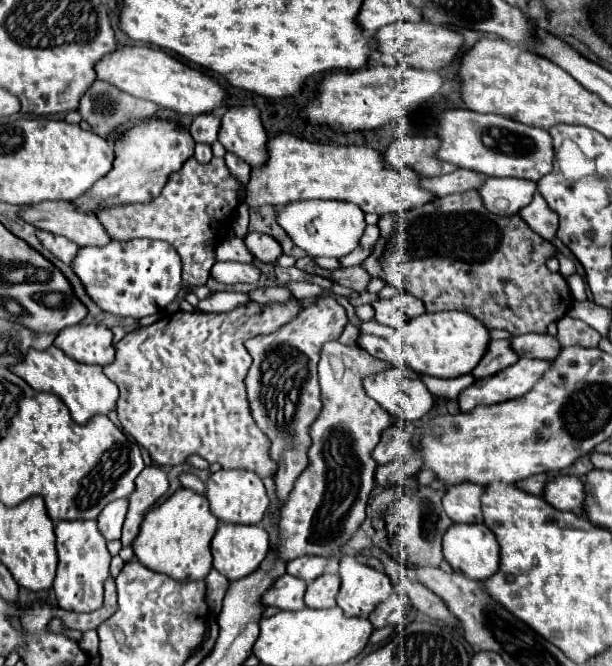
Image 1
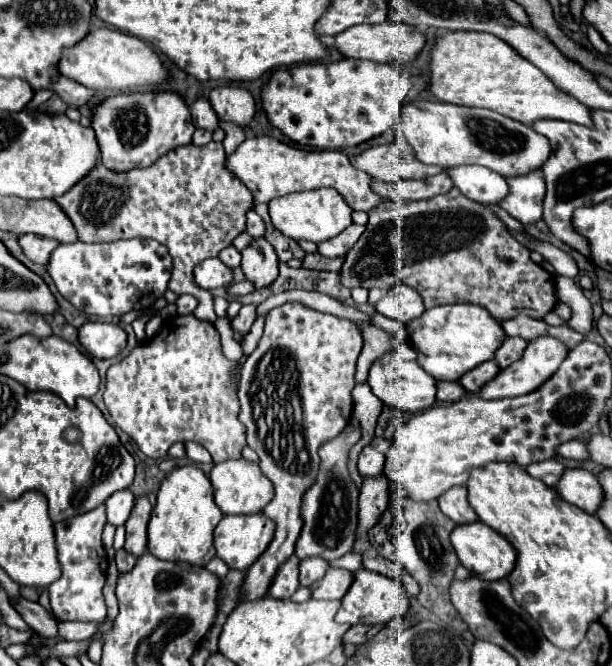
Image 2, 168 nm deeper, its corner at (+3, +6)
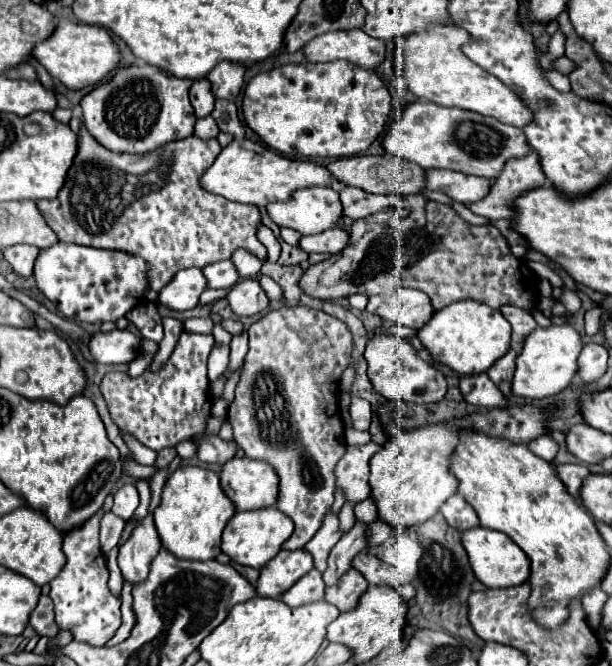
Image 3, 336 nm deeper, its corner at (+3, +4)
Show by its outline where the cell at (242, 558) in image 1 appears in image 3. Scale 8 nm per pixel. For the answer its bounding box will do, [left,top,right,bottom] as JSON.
[221,507,293,569]

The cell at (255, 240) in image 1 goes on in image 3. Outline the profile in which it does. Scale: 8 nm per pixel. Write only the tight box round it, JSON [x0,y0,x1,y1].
[227,279,269,317]

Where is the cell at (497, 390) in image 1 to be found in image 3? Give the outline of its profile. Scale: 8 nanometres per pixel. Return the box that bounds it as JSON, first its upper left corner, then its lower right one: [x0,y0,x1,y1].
[511,323,581,399]

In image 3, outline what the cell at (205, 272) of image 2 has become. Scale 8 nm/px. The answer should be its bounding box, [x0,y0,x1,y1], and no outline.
[159,267,207,311]

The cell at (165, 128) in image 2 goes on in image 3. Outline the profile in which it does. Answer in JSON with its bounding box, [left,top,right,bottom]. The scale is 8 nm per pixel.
[81,67,195,153]

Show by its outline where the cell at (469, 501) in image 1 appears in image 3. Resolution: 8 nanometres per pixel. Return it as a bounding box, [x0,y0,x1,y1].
[441,493,479,531]

